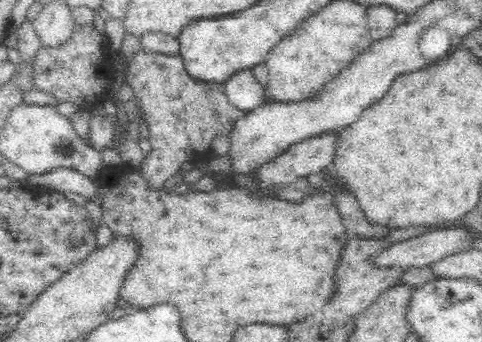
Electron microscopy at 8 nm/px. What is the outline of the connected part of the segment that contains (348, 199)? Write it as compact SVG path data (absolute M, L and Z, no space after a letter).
M340 190L340 193L338 193L338 204L340 204L342 222L344 222L344 225L353 236L384 239L392 231L396 231L394 226L370 222L364 210L361 210L354 194L348 194L348 192Z

